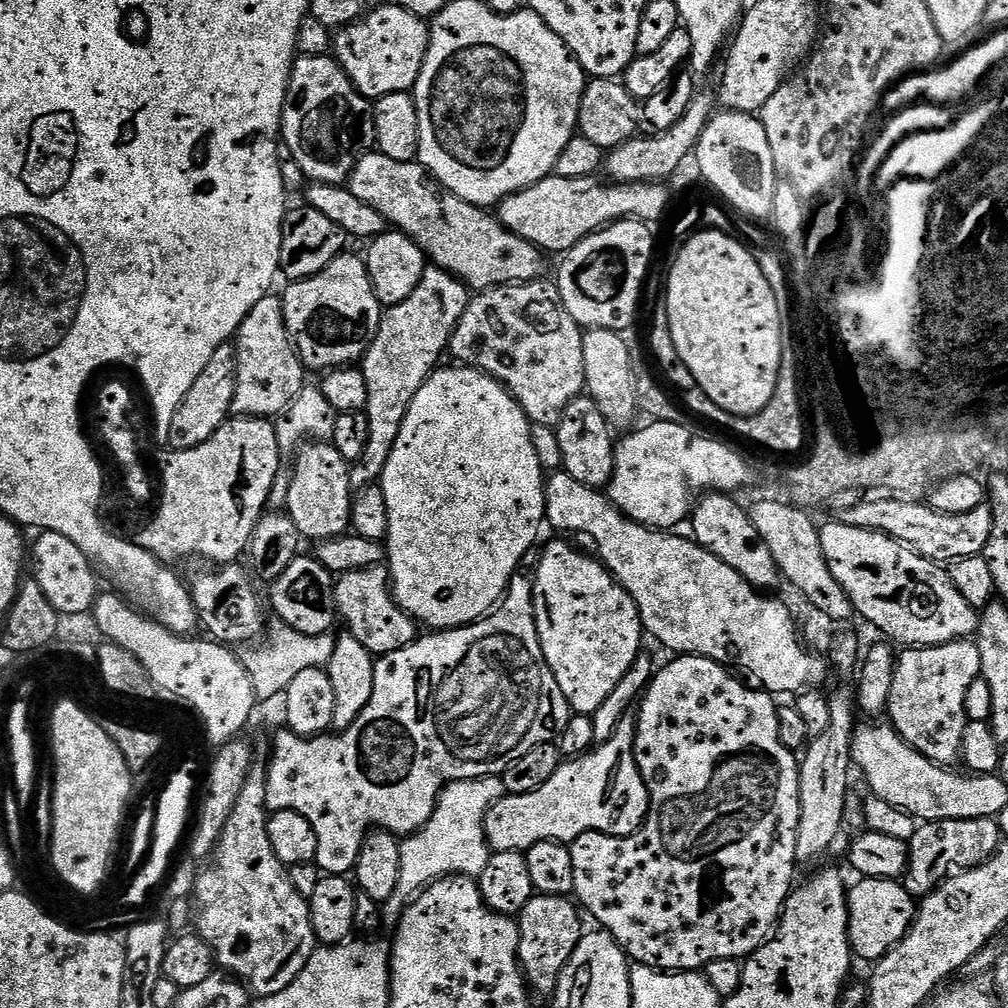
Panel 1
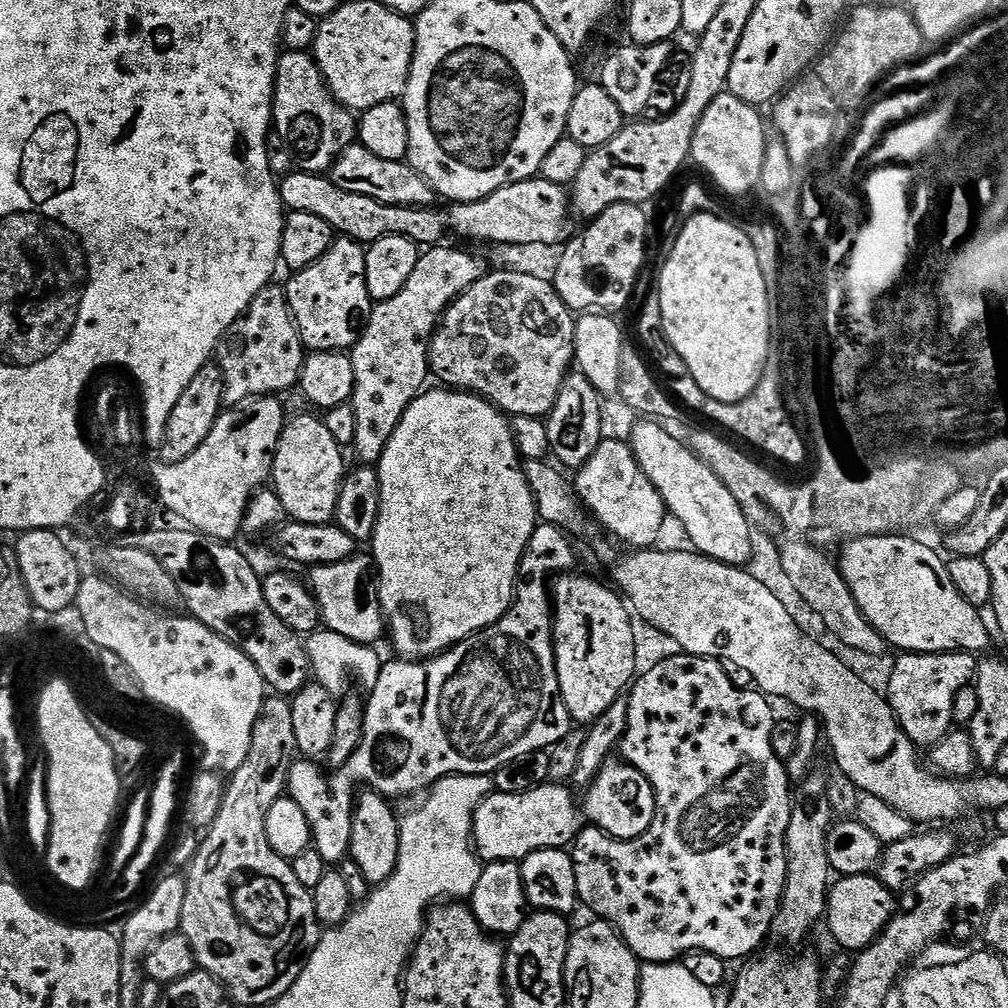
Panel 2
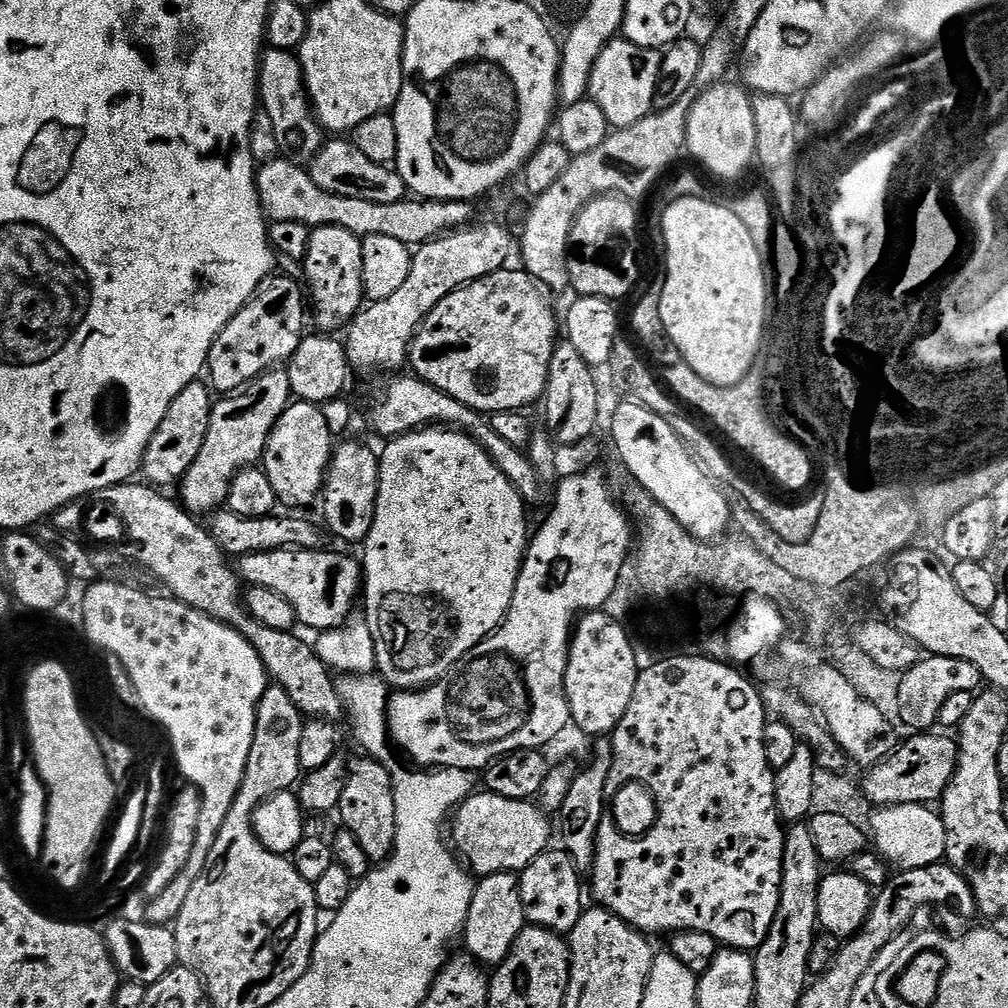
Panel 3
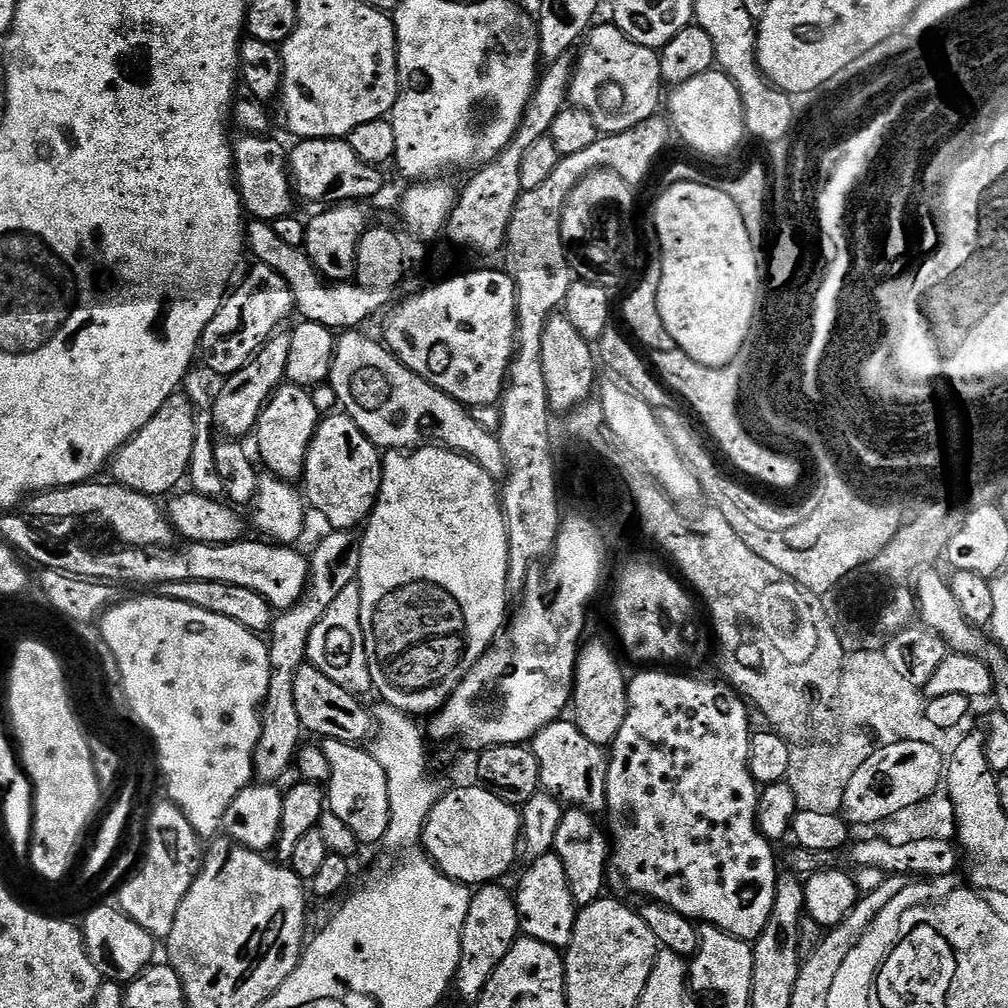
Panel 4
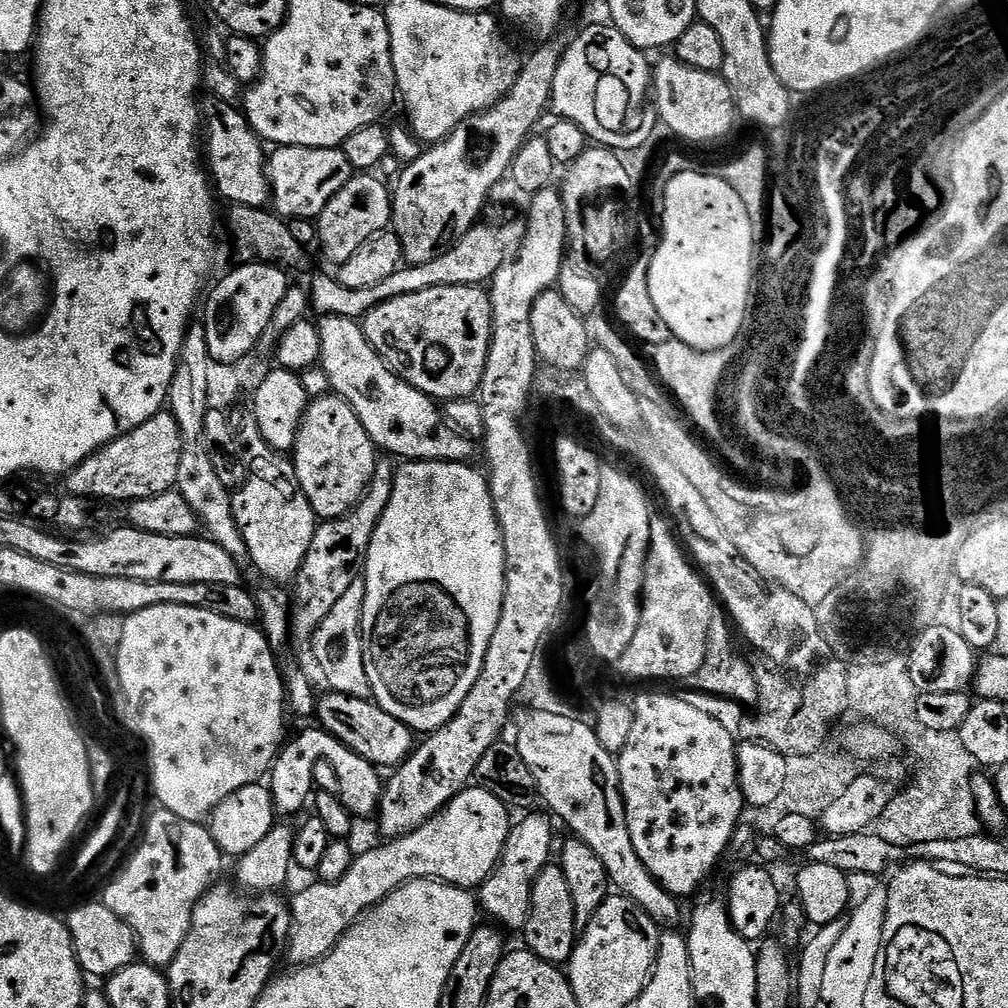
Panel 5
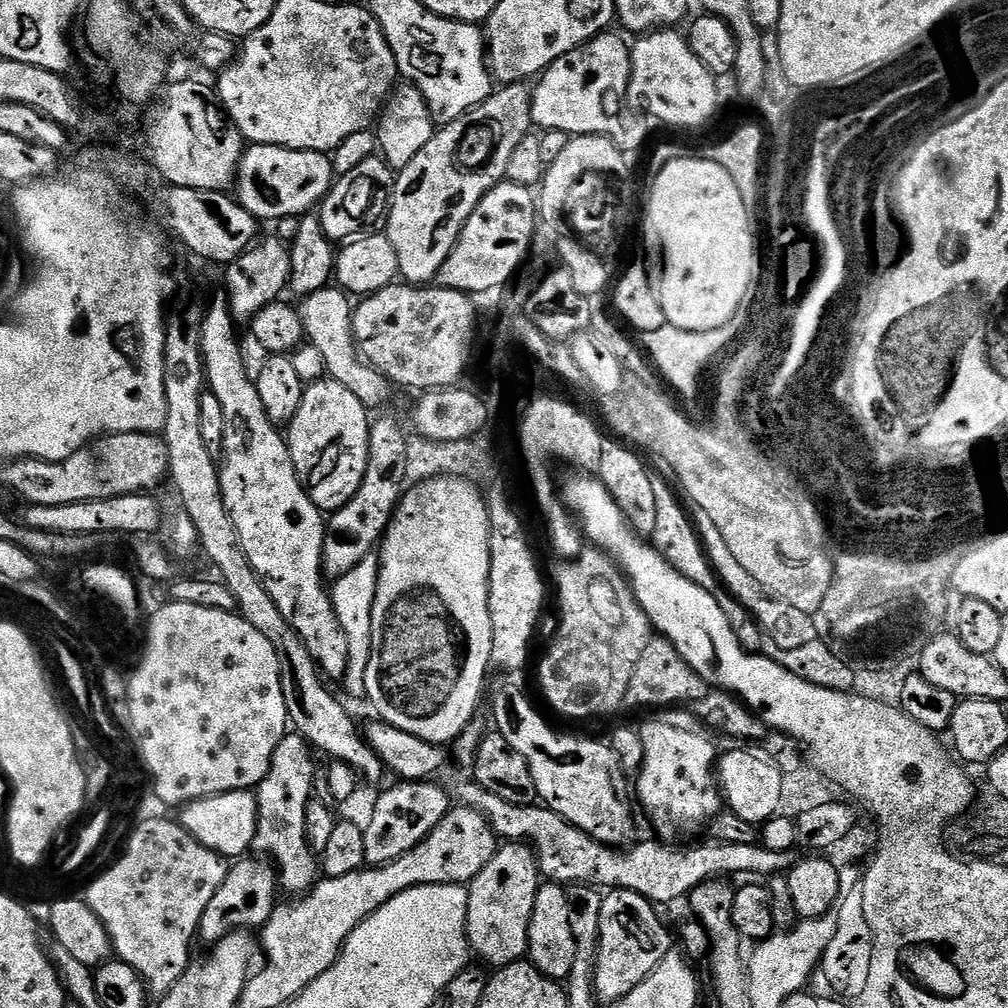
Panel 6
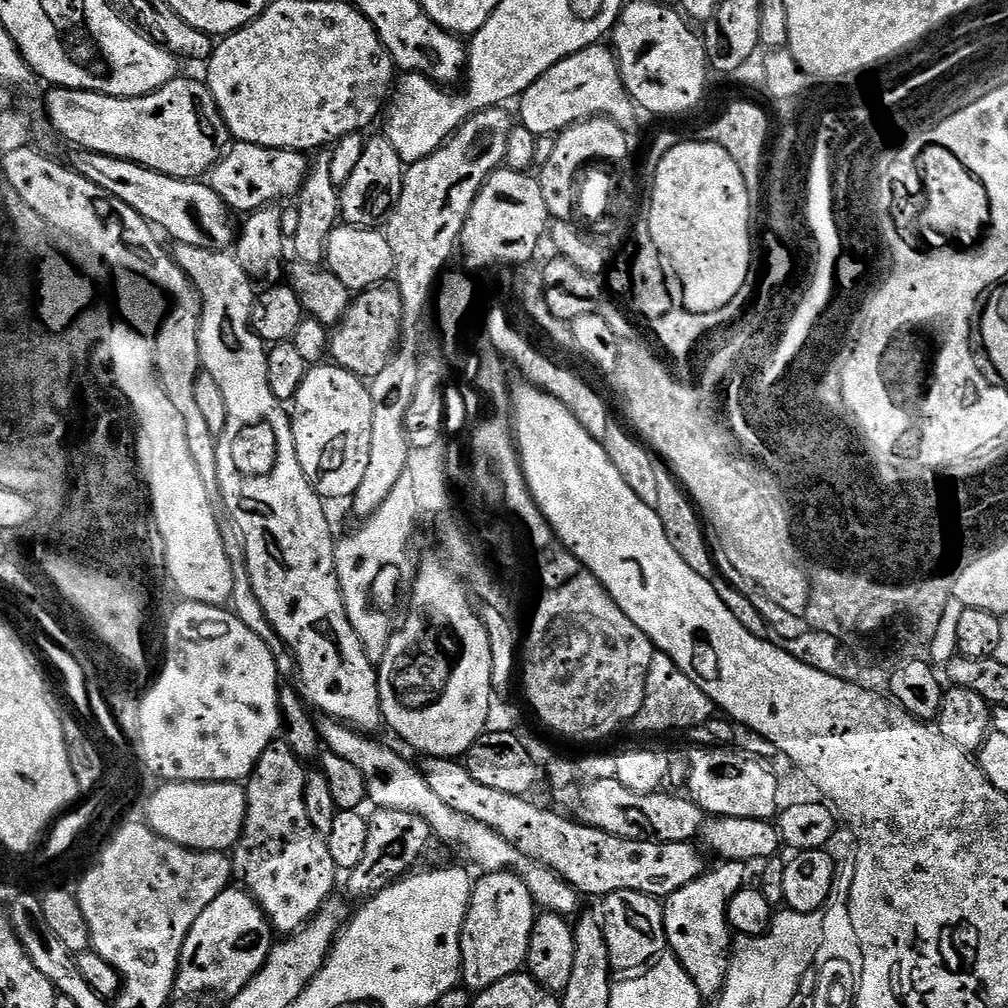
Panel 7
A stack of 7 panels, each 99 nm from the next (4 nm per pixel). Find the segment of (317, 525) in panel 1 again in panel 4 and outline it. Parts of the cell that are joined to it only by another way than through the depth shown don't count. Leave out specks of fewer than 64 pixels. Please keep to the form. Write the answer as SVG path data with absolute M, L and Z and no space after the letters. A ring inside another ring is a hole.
M287 382L281 384L264 405L256 423L254 439L256 448L260 451L259 463L264 463L275 479L285 482L299 481L304 474L308 447L321 419L322 413L318 406L314 406L314 398L309 389Z

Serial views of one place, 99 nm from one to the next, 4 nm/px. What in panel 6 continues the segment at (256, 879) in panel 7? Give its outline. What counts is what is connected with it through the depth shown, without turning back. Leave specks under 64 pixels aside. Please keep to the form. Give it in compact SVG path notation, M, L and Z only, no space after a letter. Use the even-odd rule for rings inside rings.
M286 734L282 741L274 750L274 756L270 762L270 768L261 784L256 788L256 801L258 802L258 824L256 833L254 834L254 842L252 848L255 849L261 857L271 858L275 867L280 873L280 884L292 894L303 894L307 892L313 884L316 883L320 872L317 857L312 853L309 843L306 842L305 832L305 808L312 799L312 771L314 769L313 762L310 762L311 756L314 756L313 749L307 740L303 740L298 734Z

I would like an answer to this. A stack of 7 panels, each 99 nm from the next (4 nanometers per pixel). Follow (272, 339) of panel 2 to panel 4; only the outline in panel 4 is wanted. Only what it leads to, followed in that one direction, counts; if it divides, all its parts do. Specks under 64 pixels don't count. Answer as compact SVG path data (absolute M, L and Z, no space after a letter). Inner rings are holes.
M256 266L256 269L242 280L225 296L223 306L206 326L200 339L200 352L202 360L204 356L205 364L203 367L213 377L216 375L227 378L242 370L242 366L252 361L257 350L275 332L281 331L283 324L280 323L294 312L292 287L288 285L286 278L282 278L282 274L278 274L274 269Z

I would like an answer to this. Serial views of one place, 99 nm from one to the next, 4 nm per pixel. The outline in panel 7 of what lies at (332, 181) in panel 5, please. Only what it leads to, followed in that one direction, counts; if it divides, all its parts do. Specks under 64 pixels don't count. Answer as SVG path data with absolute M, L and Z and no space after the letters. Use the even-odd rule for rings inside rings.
M236 142L212 167L206 182L233 213L247 214L257 208L275 205L280 202L276 200L284 200L287 196L295 197L308 176L309 163L309 157L305 153L291 152L289 148L267 148Z

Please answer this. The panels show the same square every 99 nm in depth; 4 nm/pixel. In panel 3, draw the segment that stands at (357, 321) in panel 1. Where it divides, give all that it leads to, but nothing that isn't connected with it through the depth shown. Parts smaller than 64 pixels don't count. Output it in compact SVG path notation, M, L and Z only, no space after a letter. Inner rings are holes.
M322 226L312 228L308 253L304 255L303 279L310 297L310 316L316 319L321 333L336 334L347 329L352 320L365 307L362 286L362 246L363 239L342 226ZM308 279L308 284L307 280Z

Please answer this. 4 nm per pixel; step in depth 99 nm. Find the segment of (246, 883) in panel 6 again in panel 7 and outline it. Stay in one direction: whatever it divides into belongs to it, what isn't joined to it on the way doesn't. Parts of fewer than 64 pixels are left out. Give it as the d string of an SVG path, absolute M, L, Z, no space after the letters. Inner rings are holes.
M240 886L225 888L218 898L214 898L214 902L210 902L210 906L206 906L206 910L202 910L202 914L198 914L194 926L190 926L190 934L186 934L176 971L176 992L184 996L204 996L207 992L221 992L224 998L237 996L248 985L250 978L262 970L272 952L273 943L274 929L256 897Z

